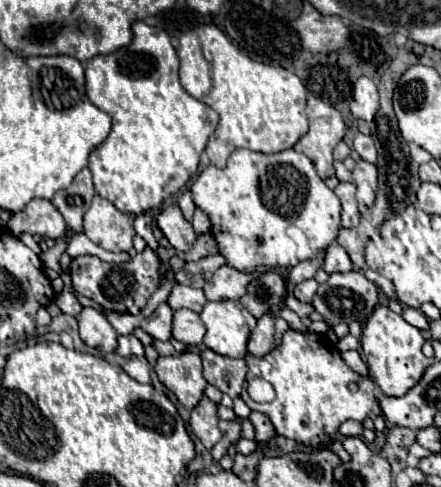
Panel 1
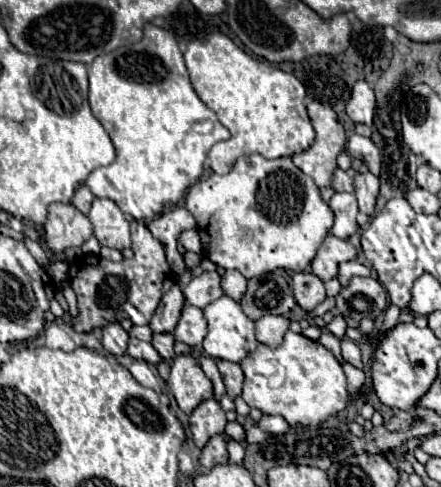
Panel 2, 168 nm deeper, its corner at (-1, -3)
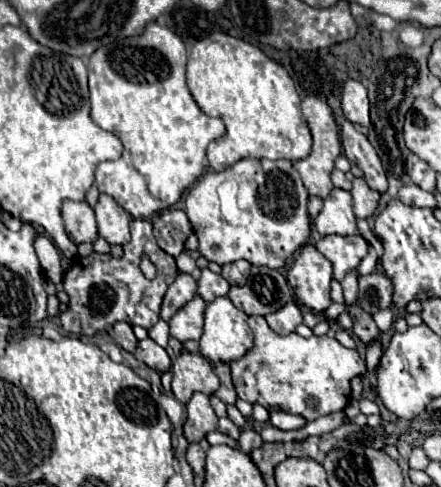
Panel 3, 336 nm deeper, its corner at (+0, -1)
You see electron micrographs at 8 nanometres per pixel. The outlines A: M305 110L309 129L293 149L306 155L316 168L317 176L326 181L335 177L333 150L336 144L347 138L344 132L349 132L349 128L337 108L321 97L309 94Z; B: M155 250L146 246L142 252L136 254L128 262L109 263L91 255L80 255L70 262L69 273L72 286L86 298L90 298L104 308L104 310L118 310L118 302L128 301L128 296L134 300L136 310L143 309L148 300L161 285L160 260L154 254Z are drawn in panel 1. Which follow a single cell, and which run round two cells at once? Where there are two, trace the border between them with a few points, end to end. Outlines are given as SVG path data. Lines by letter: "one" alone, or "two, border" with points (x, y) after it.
A: one
B: one

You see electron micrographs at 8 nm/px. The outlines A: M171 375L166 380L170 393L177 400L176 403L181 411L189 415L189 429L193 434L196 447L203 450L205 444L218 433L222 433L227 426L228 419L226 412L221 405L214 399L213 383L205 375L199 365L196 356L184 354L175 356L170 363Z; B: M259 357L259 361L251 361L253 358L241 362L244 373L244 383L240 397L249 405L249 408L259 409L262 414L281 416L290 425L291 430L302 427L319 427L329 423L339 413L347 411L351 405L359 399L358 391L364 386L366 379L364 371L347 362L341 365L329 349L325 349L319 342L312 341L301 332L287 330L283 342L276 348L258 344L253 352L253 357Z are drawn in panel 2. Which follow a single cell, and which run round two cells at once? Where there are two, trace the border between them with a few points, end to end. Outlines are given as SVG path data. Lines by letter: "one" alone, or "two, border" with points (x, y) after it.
A: two, border (213, 398), (203, 400), (189, 416)
B: two, border (344, 365), (343, 371), (349, 391), (356, 399)

